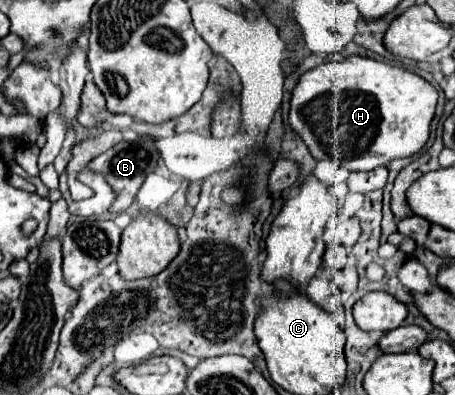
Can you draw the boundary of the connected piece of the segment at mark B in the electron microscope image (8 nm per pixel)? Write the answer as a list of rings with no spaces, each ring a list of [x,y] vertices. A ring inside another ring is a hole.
[[[140,136],[140,140],[136,140],[136,142],[126,142],[126,140],[122,140],[120,144],[116,144],[114,148],[106,150],[104,154],[100,154],[100,156],[96,156],[96,158],[92,160],[90,168],[96,170],[96,172],[102,172],[104,178],[108,180],[108,184],[110,184],[110,186],[116,190],[116,194],[118,194],[118,198],[116,198],[116,202],[112,204],[110,212],[124,212],[126,208],[130,208],[130,204],[134,202],[134,196],[138,194],[138,190],[140,190],[140,186],[144,184],[146,176],[154,172],[154,168],[156,168],[156,164],[158,164],[158,158],[160,158],[160,156],[158,156],[158,150],[154,148],[154,144],[156,144],[156,140],[154,140],[152,136]]]

